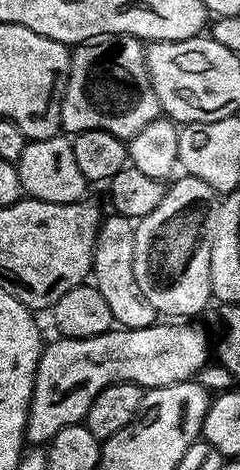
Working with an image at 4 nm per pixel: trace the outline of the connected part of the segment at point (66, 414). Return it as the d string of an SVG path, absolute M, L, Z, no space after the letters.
M155 324L148 328L132 328L123 330L111 328L100 336L91 338L59 337L45 347L42 359L38 362L37 374L34 377L33 398L30 401L29 419L26 421L25 439L34 446L40 446L50 441L56 432L68 426L83 423L88 408L92 408L92 400L104 388L113 382L131 382L146 390L164 388L165 385L180 384L197 379L198 373L204 369L212 358L212 342L206 339L206 334L194 324Z

